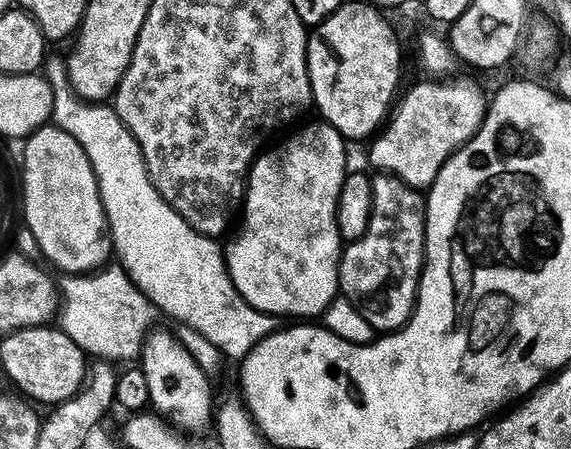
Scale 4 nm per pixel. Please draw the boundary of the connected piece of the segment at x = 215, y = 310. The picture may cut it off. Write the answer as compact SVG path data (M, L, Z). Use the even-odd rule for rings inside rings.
M61 83L54 88L52 121L72 135L89 156L97 175L97 183L100 184L101 199L104 201L108 228L118 259L120 255L119 264L163 316L165 313L181 321L181 326L198 331L198 335L210 339L210 343L214 343L214 347L218 347L218 351L222 351L229 362L235 363L244 362L262 339L277 332L277 318L250 307L250 303L238 295L238 287L234 287L228 278L225 250L219 249L216 246L219 244L213 238L194 231L194 227L190 227L190 223L186 223L186 219L182 219L182 215L178 215L178 211L174 211L166 199L162 199L162 195L158 195L146 171L142 151L115 108L104 103L86 103L71 87Z

